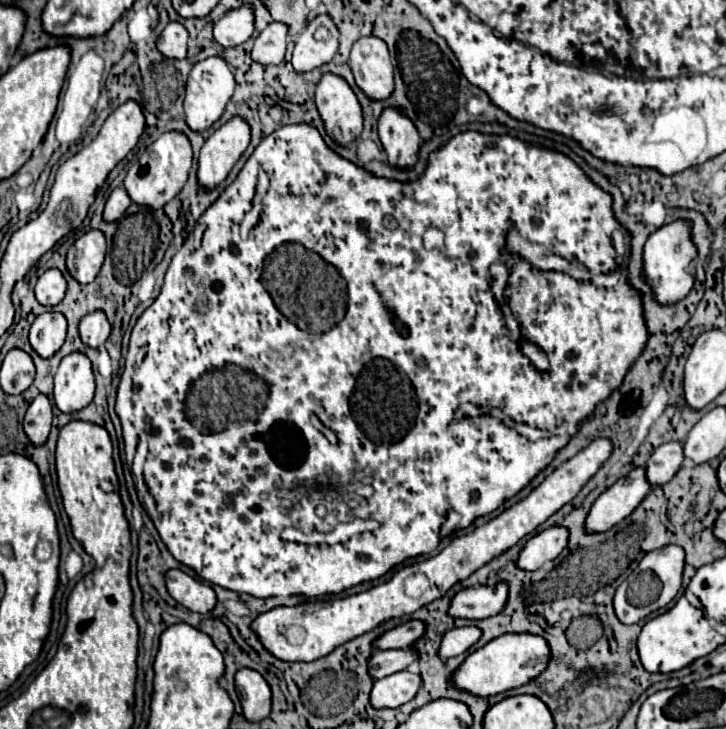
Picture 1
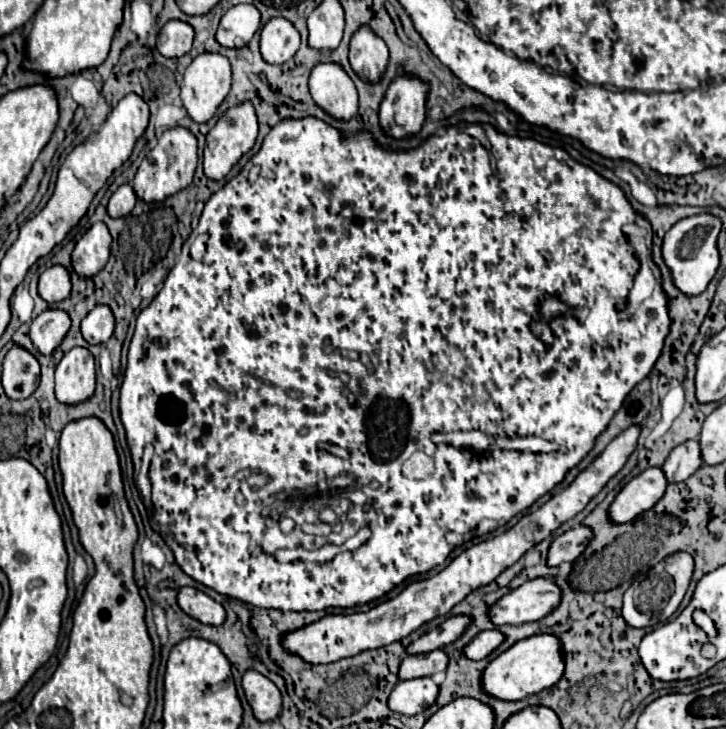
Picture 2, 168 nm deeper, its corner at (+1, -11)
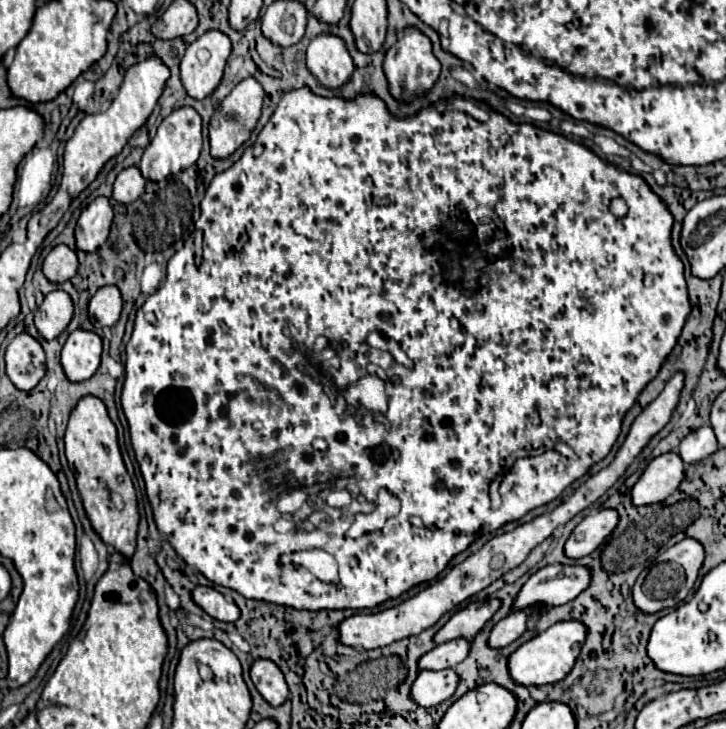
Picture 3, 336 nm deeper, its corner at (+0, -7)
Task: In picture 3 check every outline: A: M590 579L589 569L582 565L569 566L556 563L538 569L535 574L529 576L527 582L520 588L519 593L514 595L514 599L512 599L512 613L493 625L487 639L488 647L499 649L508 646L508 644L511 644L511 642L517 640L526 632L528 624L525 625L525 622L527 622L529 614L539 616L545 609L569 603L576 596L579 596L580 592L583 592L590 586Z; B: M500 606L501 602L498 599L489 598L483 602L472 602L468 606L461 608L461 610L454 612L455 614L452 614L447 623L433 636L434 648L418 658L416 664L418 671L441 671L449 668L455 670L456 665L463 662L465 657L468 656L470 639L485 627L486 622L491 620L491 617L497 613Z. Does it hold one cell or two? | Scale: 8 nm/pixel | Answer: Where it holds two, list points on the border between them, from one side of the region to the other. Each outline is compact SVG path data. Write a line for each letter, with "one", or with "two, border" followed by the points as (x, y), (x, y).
A: two, border (542, 610), (537, 607), (529, 607), (512, 612)
B: two, border (469, 639), (456, 637), (434, 645)

